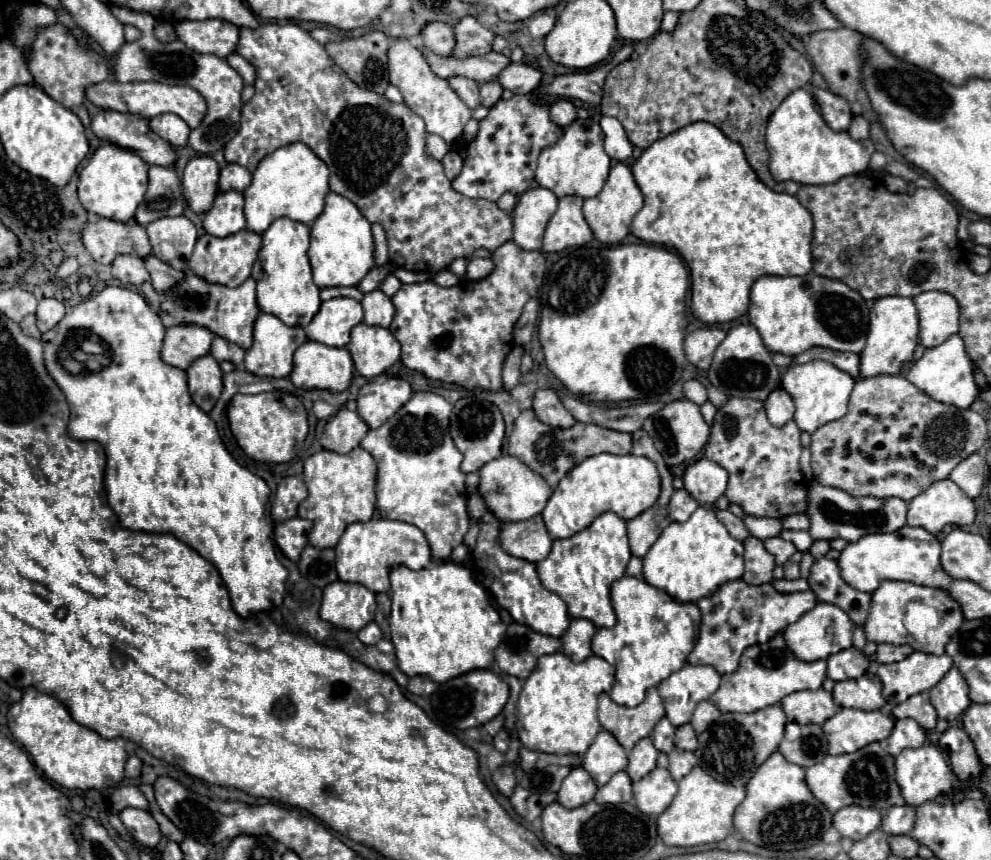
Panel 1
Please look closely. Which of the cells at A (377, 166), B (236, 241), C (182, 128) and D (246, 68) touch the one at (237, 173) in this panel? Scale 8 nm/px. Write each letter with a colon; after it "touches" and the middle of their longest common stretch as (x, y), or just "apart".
A: touches (240, 165)
B: apart
C: apart
D: apart

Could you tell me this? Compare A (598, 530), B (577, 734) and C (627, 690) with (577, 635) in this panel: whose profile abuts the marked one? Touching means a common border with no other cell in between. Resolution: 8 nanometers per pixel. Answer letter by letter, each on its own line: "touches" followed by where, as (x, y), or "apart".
A: touches (587, 619)
B: touches (571, 658)
C: touches (591, 641)

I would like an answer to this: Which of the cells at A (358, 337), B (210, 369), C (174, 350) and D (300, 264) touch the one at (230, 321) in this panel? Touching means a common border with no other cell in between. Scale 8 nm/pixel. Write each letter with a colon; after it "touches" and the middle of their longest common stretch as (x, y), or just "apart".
A: apart
B: apart
C: touches (196, 325)
D: touches (255, 293)

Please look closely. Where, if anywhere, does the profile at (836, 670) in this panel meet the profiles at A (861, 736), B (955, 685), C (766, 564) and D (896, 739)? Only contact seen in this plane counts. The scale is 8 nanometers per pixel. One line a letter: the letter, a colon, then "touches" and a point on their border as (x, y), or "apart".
A: apart
B: apart
C: apart
D: apart

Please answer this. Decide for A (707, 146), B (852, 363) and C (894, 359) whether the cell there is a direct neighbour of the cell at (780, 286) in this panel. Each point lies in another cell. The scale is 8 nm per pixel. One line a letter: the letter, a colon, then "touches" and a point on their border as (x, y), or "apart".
A: touches (771, 275)
B: touches (829, 349)
C: touches (867, 332)

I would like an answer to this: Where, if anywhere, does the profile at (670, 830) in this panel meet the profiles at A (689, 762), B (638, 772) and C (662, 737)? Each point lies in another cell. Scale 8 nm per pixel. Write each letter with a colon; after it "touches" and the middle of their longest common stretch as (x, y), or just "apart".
A: touches (687, 774)
B: apart
C: apart

